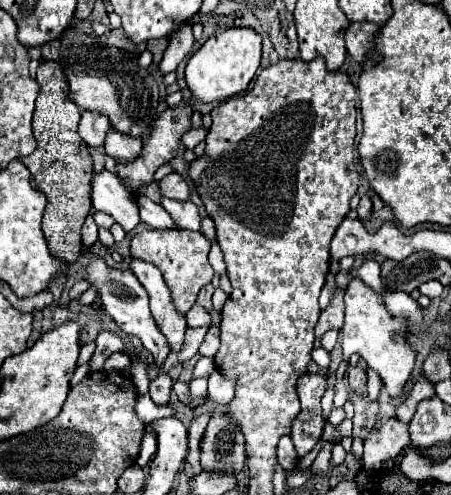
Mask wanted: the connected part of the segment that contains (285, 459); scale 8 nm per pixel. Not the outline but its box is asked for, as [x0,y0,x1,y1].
[277,435,299,471]

